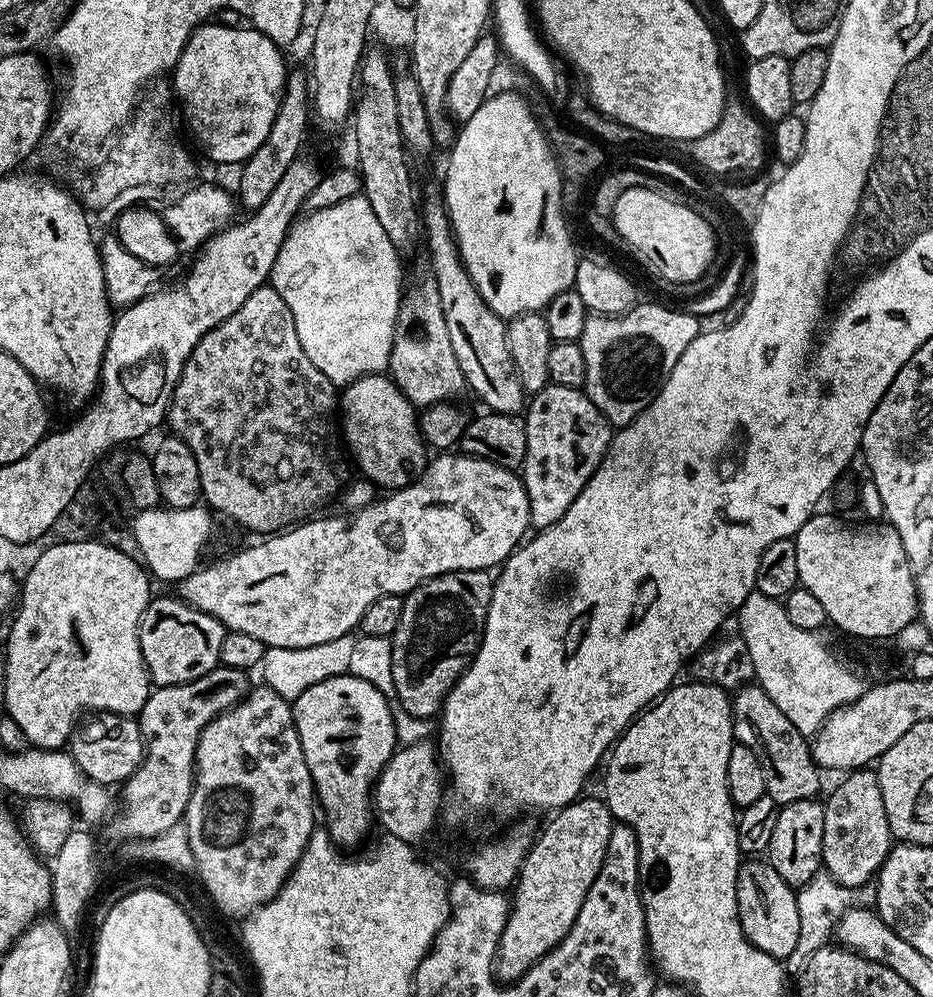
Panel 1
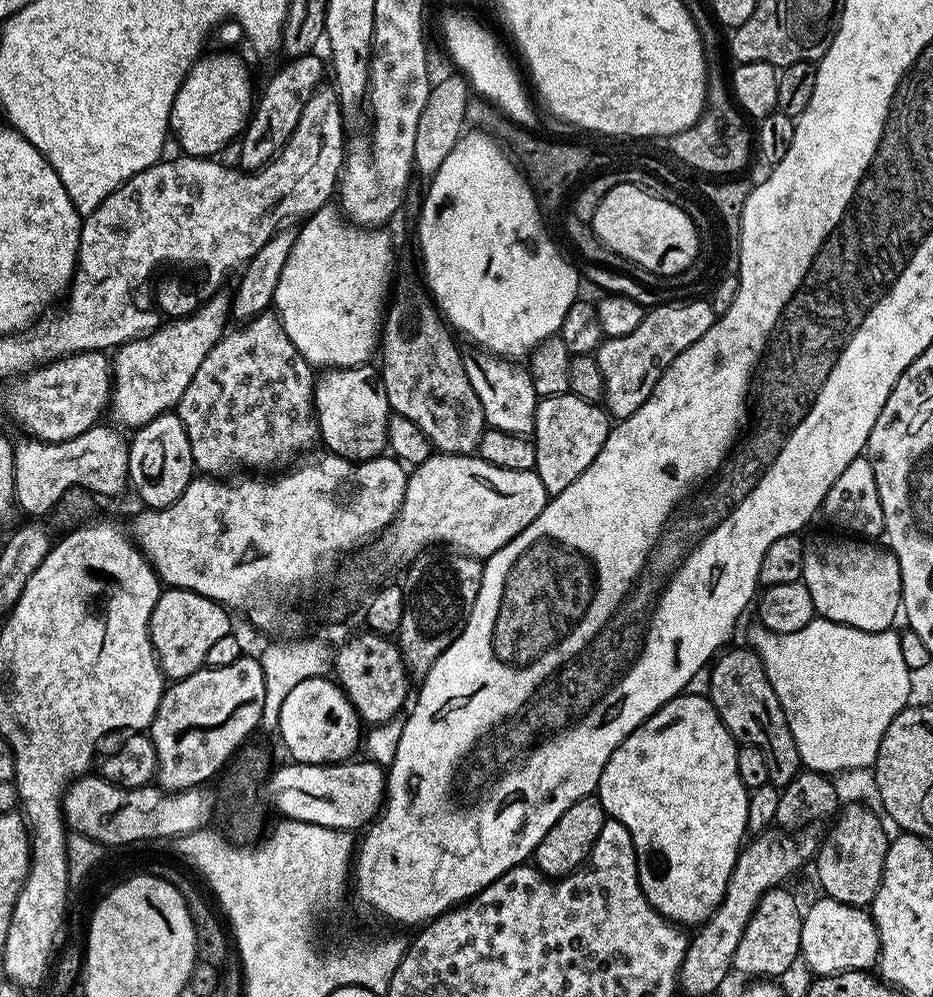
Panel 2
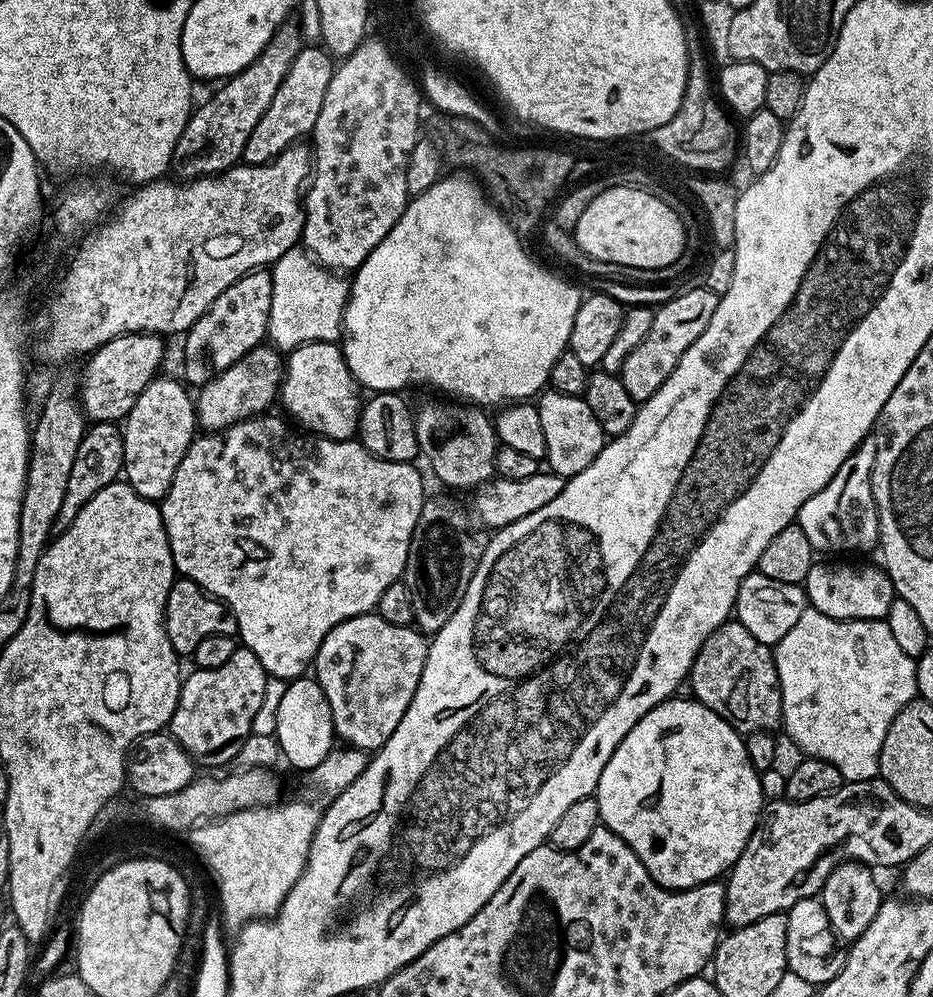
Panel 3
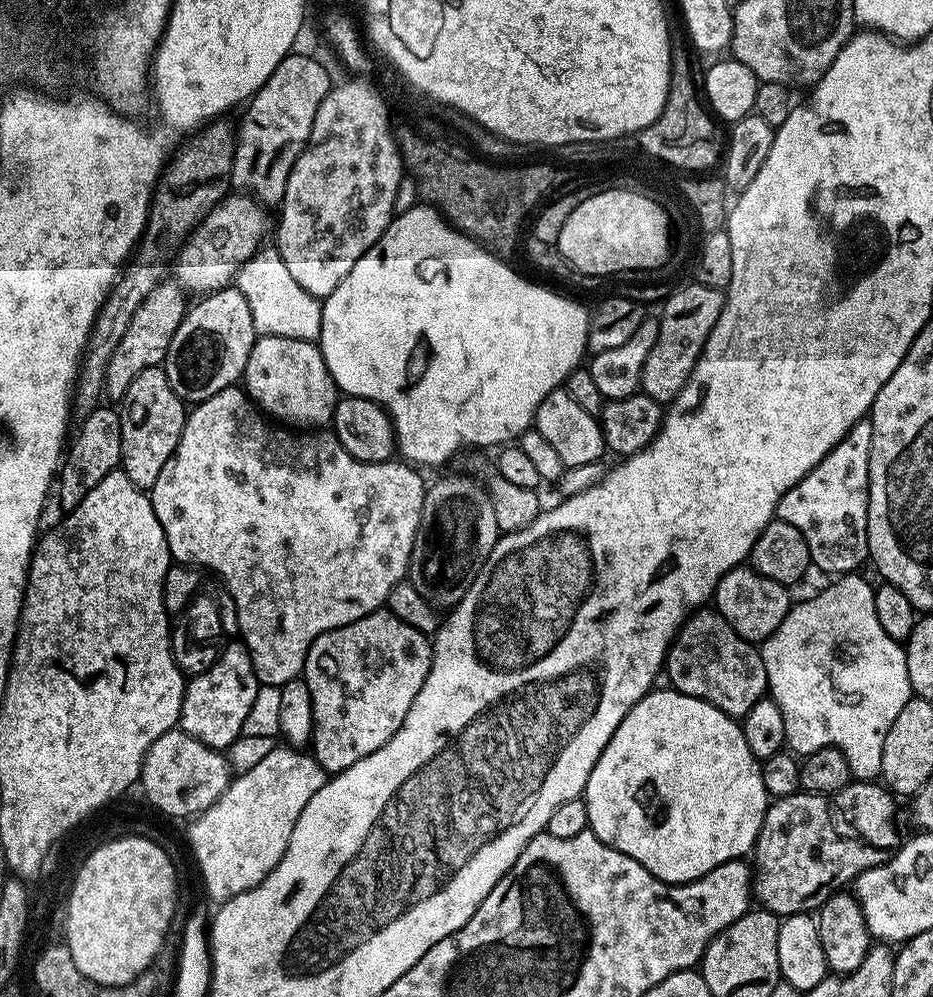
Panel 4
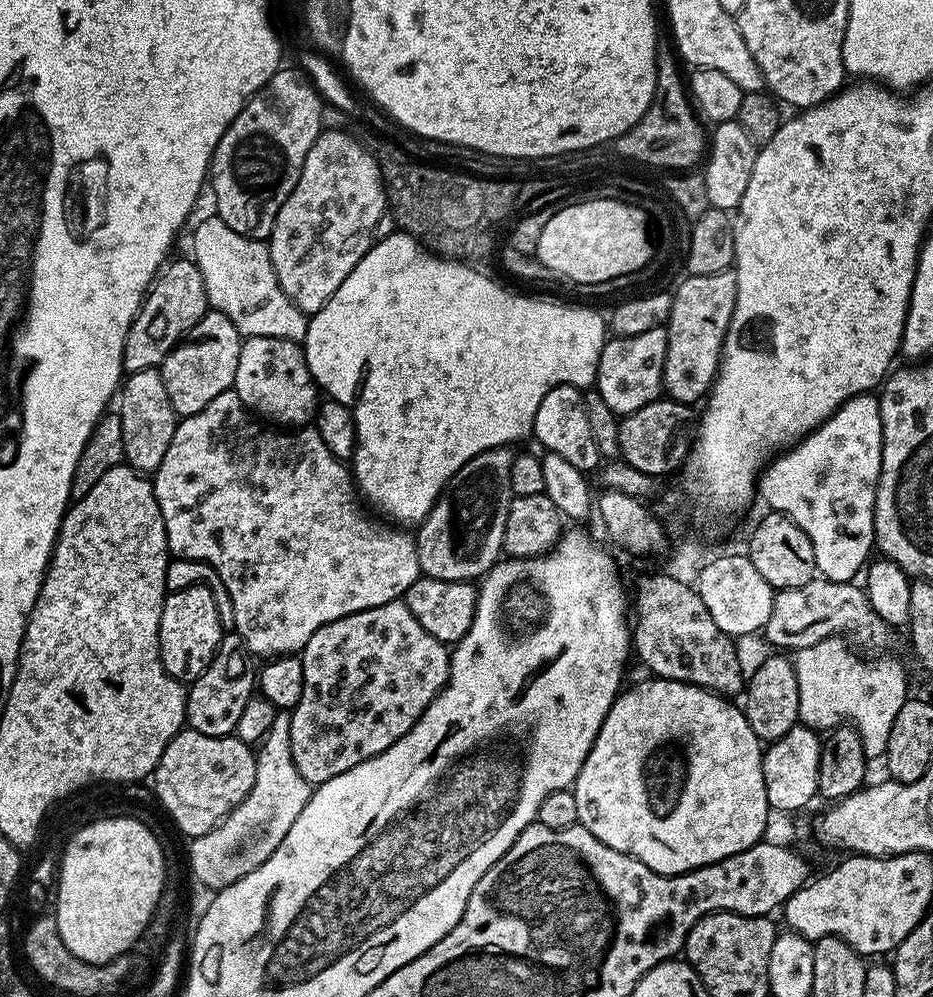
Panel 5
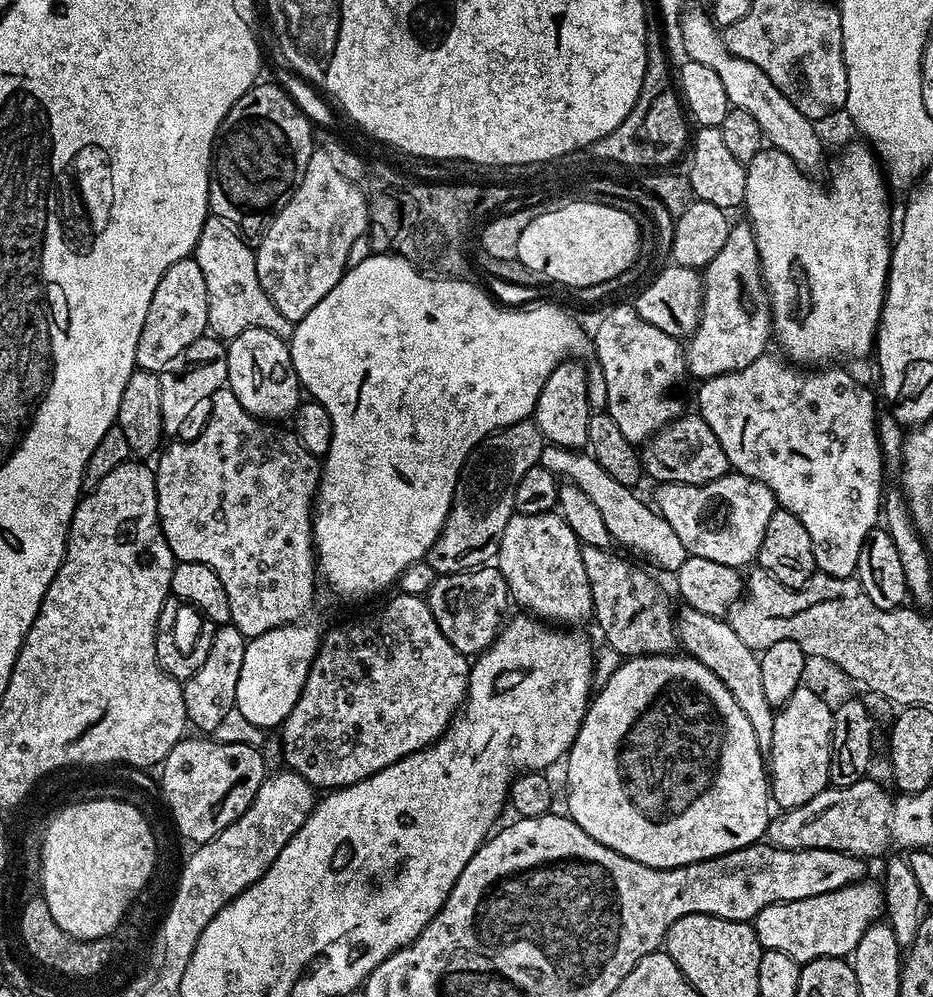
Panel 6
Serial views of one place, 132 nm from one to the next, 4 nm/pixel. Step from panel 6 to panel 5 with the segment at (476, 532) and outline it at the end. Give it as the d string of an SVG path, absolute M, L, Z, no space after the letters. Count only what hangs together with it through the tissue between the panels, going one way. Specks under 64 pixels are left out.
M511 447L491 448L477 452L466 466L462 466L448 480L448 487L440 493L428 517L421 520L415 533L418 562L423 575L439 580L475 581L483 577L501 559L506 530L506 514L513 495L510 490L510 466L514 452Z

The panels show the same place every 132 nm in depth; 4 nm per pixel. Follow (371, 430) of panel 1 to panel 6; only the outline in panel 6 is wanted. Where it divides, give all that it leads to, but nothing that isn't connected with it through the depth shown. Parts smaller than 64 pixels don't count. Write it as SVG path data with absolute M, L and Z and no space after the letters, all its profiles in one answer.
M251 328L250 330L242 330L242 334L238 334L234 339L227 341L226 344L228 350L228 383L227 387L231 388L232 393L238 398L238 402L245 408L251 416L259 416L269 422L280 422L285 418L291 417L295 413L296 409L300 407L302 403L302 389L300 386L300 379L298 374L294 370L292 365L292 349L289 341L285 337L279 336L278 334L270 334L270 330L258 330L257 328Z

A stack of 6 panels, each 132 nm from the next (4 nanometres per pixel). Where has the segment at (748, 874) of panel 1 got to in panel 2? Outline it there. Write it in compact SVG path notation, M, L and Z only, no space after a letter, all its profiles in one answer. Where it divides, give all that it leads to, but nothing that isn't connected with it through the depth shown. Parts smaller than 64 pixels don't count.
M787 887L771 888L758 902L738 950L734 950L732 967L748 978L779 978L795 960L801 959L800 935L802 934L802 908L787 892Z

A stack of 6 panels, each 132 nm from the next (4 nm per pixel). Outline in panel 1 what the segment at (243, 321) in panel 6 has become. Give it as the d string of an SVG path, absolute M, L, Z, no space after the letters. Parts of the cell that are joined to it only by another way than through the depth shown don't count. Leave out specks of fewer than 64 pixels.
M363 198L338 202L338 206L330 206L326 210L301 215L288 229L288 236L282 242L282 250L278 250L278 258L272 267L270 284L271 287L278 290L278 294L282 294L282 302L286 302L286 306L290 306L290 314L294 314L294 326L298 330L298 342L302 342L302 350L306 354L306 358L310 358L310 362L314 362L314 366L318 366L318 370L322 370L322 374L326 374L326 378L330 378L333 384L347 386L353 384L358 378L374 376L387 369L402 295L400 260L402 260L401 253L396 251L395 246L390 242L390 238L386 238L386 230L382 230L370 202Z

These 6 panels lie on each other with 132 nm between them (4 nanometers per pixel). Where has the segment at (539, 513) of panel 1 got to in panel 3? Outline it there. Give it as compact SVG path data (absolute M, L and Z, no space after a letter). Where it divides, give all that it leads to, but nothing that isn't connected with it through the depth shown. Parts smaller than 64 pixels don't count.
M548 390L539 397L538 407L542 418L542 434L546 434L544 460L547 467L565 478L586 470L586 466L598 458L606 443L602 426L598 426L598 418L594 418L590 406L586 406L579 396Z

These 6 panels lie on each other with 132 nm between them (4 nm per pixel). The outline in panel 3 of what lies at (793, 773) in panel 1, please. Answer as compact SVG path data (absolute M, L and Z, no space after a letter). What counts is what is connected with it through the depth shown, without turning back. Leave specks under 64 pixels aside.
M728 619L706 638L692 663L690 681L692 696L714 714L723 716L736 732L775 733L781 727L782 690L773 649L758 642L739 620Z

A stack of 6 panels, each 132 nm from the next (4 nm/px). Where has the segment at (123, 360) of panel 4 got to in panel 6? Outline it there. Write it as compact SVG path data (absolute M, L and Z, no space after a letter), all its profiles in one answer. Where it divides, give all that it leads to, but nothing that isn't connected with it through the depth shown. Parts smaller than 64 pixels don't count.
M194 258L179 260L162 274L154 298L150 298L150 310L146 310L146 323L142 325L142 334L138 334L136 367L157 374L165 371L199 336L205 335L208 328L208 295L206 278Z

